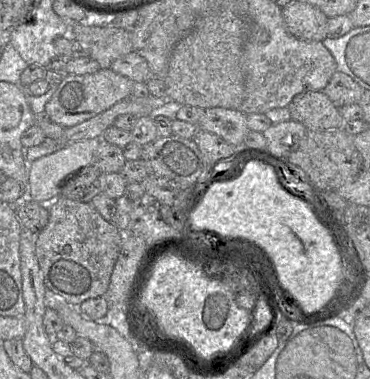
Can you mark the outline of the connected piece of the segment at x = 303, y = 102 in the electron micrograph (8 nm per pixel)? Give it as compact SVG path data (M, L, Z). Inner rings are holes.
M324 91L298 94L288 105L291 119L303 124L307 130L323 131L342 128L344 119Z

